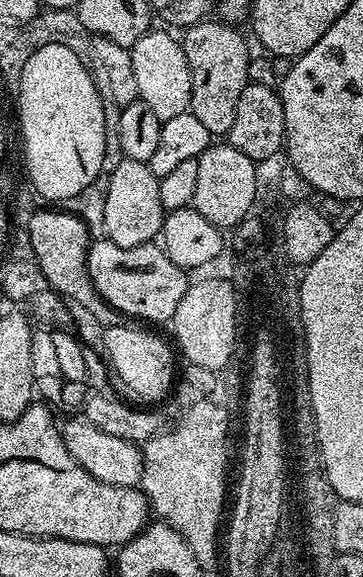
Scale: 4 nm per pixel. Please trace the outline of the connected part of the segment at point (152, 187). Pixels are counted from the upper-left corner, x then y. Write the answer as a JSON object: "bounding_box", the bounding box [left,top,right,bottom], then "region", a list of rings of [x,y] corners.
{"bounding_box":[104,160,166,247],"region":[[[122,160],[118,167],[108,173],[109,187],[104,190],[106,199],[107,240],[118,243],[118,247],[138,247],[155,242],[164,228],[166,210],[158,195],[160,178],[154,176],[143,161]]]}

